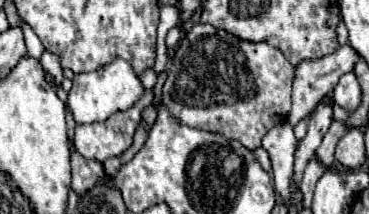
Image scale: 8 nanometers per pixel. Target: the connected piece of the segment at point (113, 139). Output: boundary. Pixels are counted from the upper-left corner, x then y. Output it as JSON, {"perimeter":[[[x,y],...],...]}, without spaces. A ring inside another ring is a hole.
{"perimeter":[[[146,91],[142,99],[138,99],[138,103],[134,103],[128,111],[118,111],[108,121],[76,125],[76,151],[86,159],[96,161],[122,155],[132,145],[134,131],[142,119],[142,111],[152,103],[152,97],[154,93]]]}

